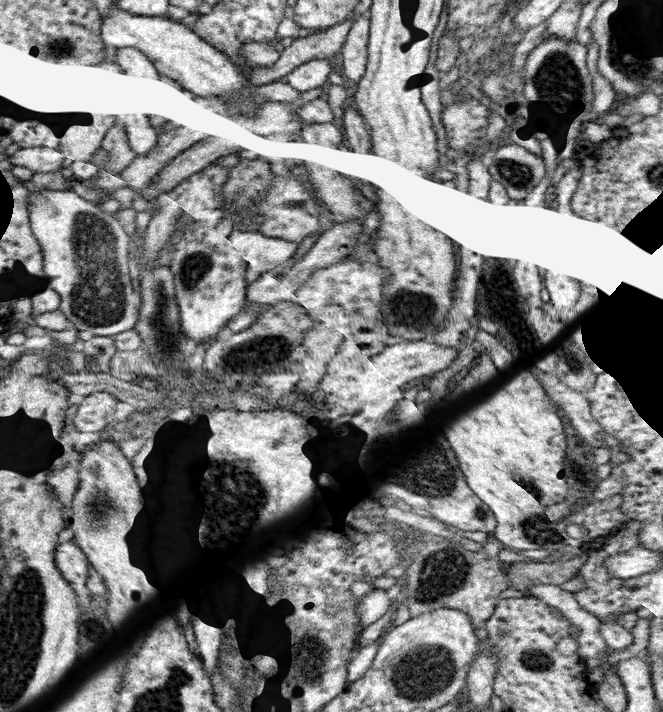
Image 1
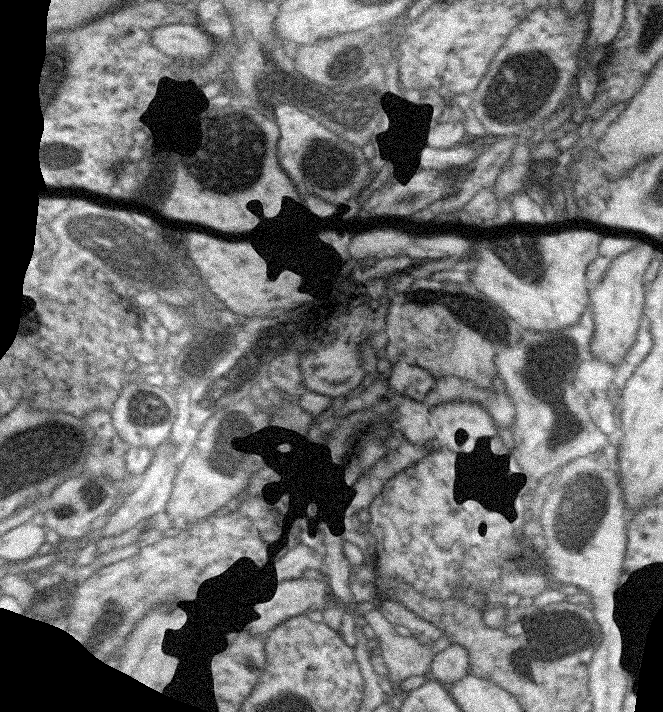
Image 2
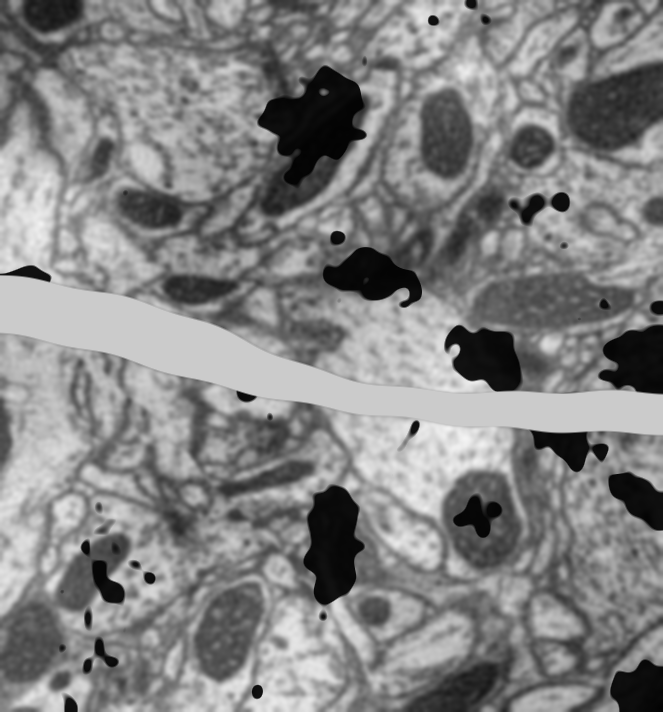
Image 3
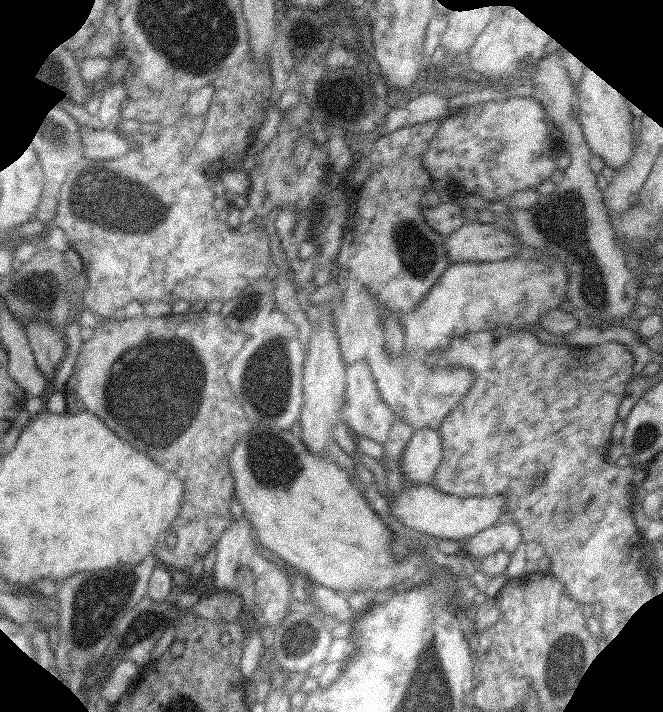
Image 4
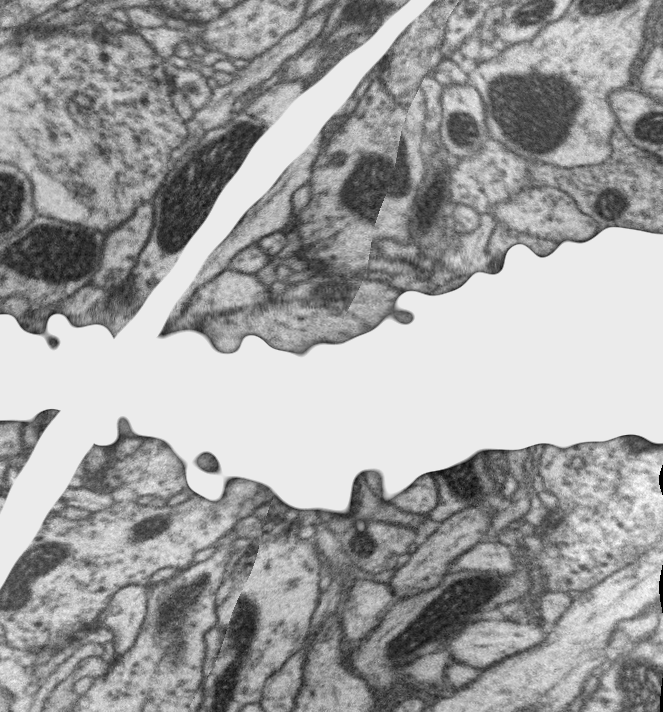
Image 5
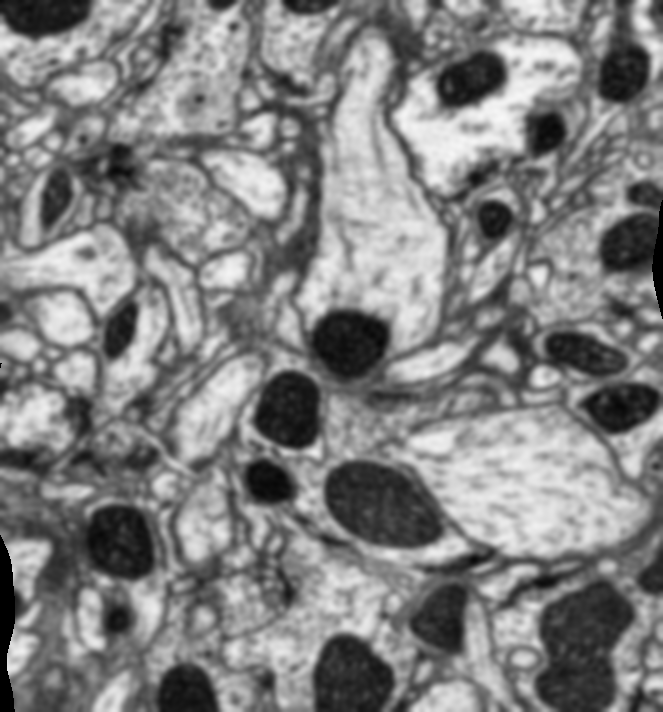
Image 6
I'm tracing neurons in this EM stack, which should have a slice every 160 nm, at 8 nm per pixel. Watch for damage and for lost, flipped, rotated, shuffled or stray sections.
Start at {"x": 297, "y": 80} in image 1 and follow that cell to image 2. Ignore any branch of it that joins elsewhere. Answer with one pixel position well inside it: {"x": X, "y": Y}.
{"x": 298, "y": 596}

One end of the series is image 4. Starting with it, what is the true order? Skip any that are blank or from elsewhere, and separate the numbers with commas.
4, 6, 1, 2, 3, 5

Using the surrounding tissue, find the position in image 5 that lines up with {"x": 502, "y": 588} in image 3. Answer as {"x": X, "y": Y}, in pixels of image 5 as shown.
{"x": 474, "y": 533}

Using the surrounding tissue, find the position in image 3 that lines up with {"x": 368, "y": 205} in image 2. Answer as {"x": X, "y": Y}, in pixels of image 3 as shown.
{"x": 331, "y": 467}

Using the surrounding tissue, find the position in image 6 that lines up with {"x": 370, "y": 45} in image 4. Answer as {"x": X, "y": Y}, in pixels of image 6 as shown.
{"x": 64, "y": 563}

